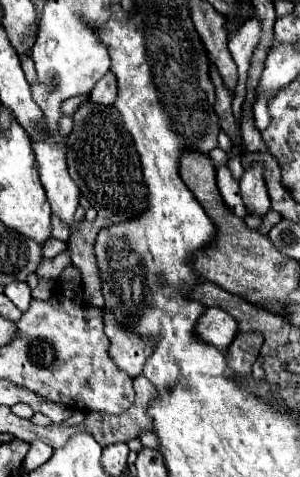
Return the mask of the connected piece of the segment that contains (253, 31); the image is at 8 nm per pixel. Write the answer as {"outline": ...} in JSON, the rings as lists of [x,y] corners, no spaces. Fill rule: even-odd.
{"outline":[[[259,17],[249,19],[231,39],[229,39],[229,51],[233,55],[233,61],[237,63],[237,73],[239,73],[239,83],[235,89],[235,99],[233,99],[233,113],[237,121],[241,121],[241,105],[245,101],[245,85],[247,85],[247,71],[251,67],[251,55],[261,39],[261,21]]]}

